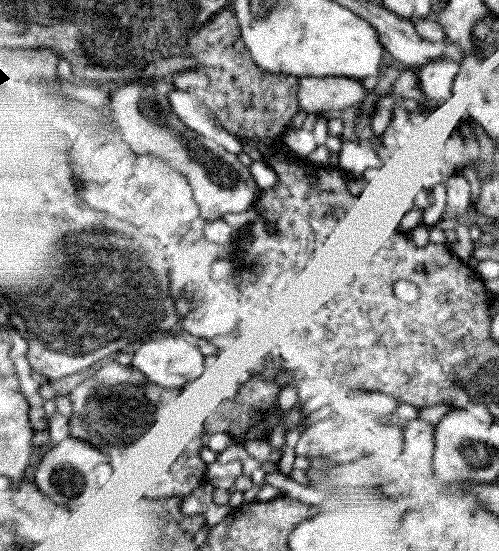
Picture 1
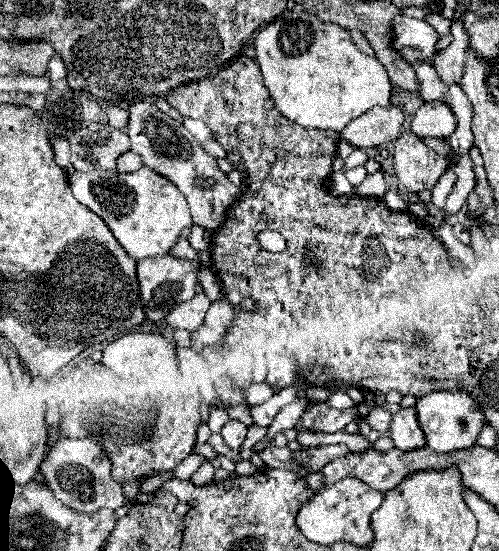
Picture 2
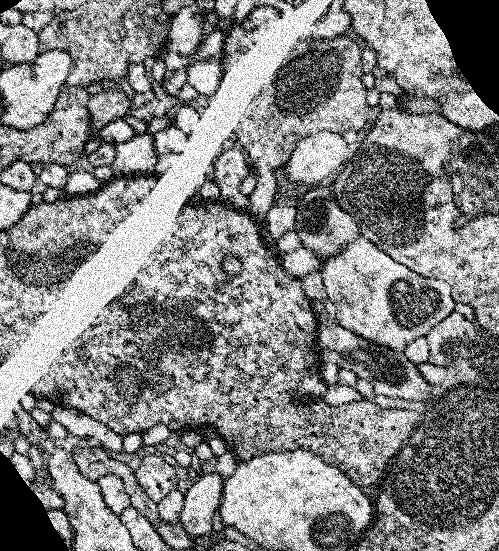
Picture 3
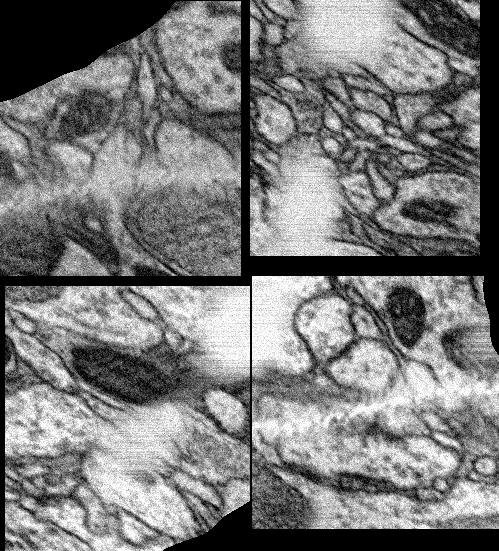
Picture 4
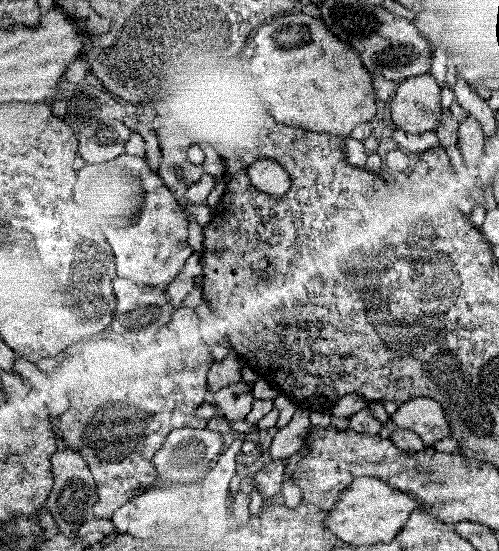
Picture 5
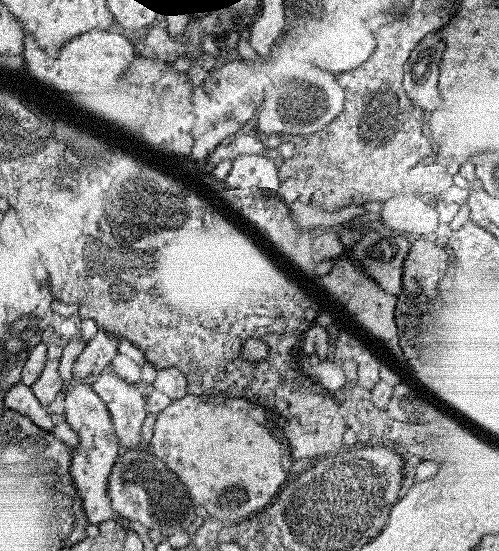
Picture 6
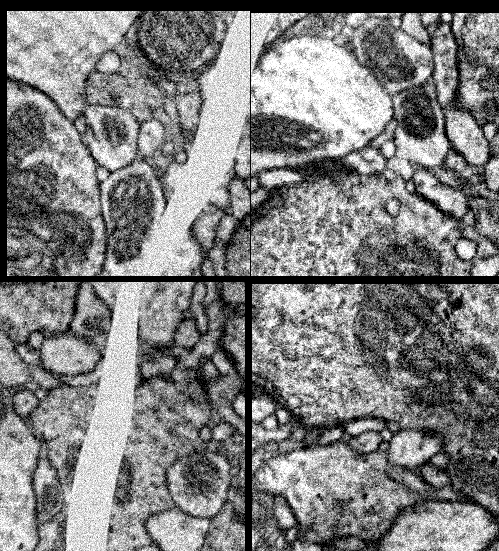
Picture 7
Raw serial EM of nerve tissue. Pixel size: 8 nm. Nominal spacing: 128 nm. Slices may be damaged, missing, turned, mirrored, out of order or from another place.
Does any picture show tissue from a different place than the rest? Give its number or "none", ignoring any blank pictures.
4

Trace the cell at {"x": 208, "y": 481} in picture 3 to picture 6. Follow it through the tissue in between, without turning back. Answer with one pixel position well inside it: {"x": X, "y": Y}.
{"x": 97, "y": 451}

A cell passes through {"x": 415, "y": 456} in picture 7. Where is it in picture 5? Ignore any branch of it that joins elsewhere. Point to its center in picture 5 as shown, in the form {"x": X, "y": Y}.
{"x": 423, "y": 416}

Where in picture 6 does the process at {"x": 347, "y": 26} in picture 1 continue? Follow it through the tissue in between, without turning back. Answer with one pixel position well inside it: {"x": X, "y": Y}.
{"x": 232, "y": 457}

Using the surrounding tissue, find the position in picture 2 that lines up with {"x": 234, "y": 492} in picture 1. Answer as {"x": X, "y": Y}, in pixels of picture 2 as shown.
{"x": 223, "y": 463}

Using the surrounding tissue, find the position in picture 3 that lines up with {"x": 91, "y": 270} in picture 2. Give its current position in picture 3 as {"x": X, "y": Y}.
{"x": 393, "y": 223}

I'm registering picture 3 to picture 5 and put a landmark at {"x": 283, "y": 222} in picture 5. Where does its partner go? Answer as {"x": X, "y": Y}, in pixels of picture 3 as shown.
{"x": 258, "y": 361}

